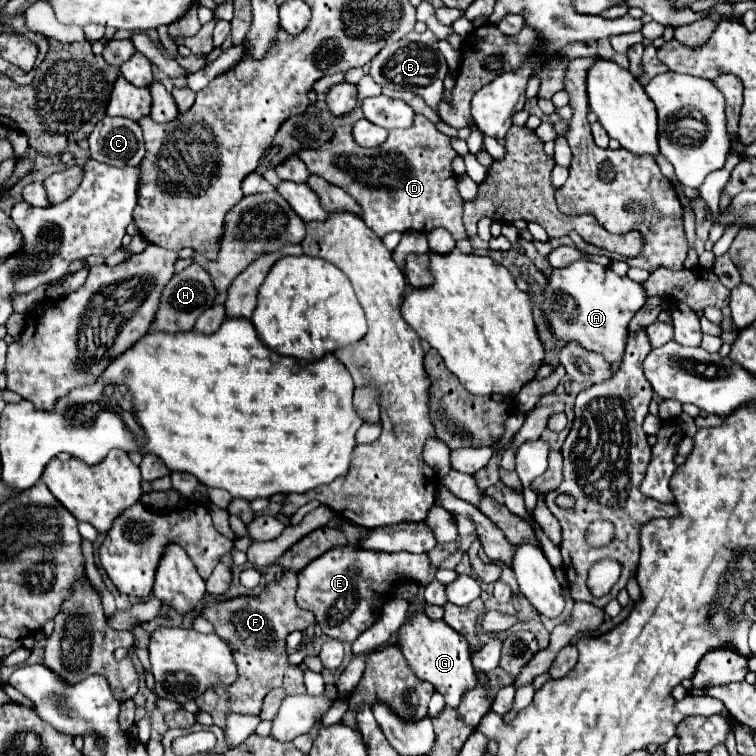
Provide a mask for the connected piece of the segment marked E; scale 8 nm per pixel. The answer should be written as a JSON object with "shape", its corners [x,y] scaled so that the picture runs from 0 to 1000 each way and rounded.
{"shape":[[[444,724],[431,729],[394,758],[392,798],[418,813],[418,821],[439,845],[466,851],[479,835],[484,835],[505,811],[508,787],[519,771],[550,769],[566,771],[574,763],[574,747],[566,731],[508,731],[484,729],[471,724]]]}

